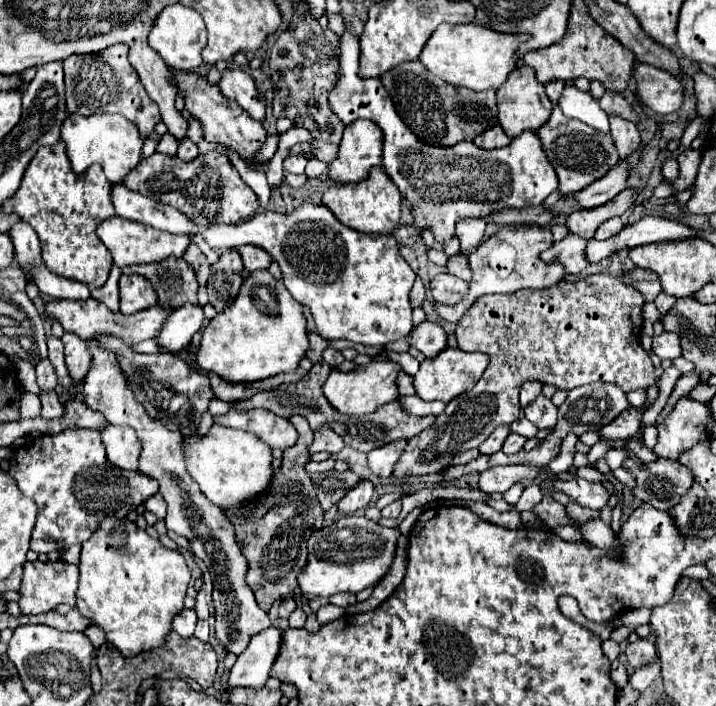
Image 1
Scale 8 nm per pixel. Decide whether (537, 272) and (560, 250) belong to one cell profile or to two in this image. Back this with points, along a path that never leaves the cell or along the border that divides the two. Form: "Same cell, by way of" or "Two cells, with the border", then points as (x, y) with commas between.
Two cells, with the border (554, 241), (554, 243), (549, 247), (549, 249), (545, 249), (540, 254), (540, 260), (546, 264), (562, 265), (562, 268), (566, 271), (567, 276)

